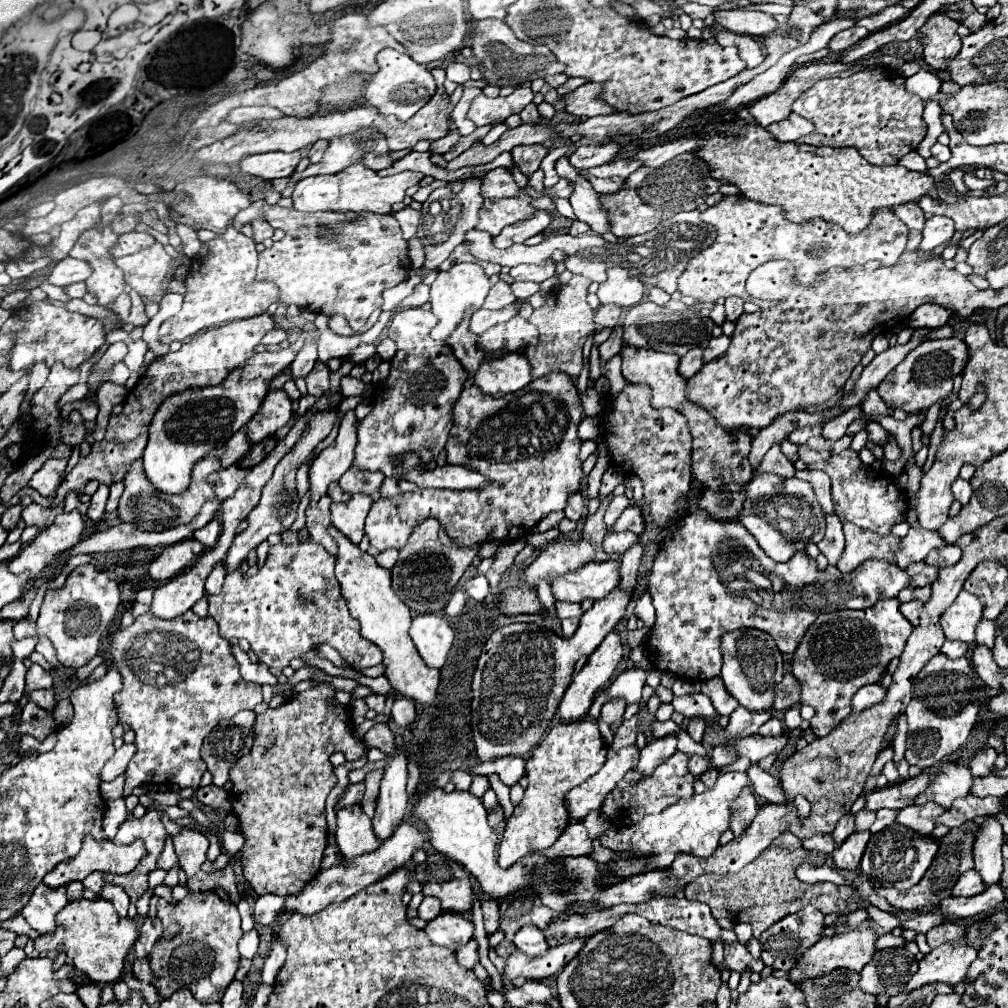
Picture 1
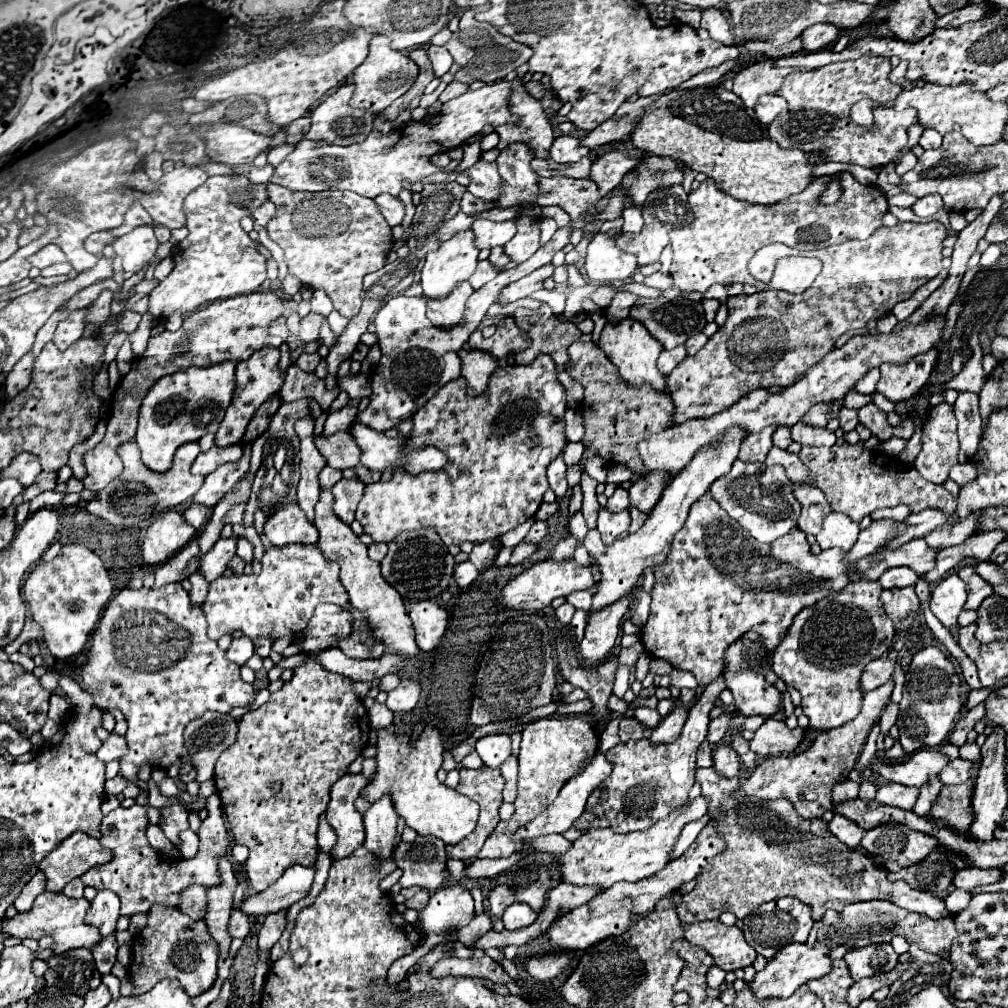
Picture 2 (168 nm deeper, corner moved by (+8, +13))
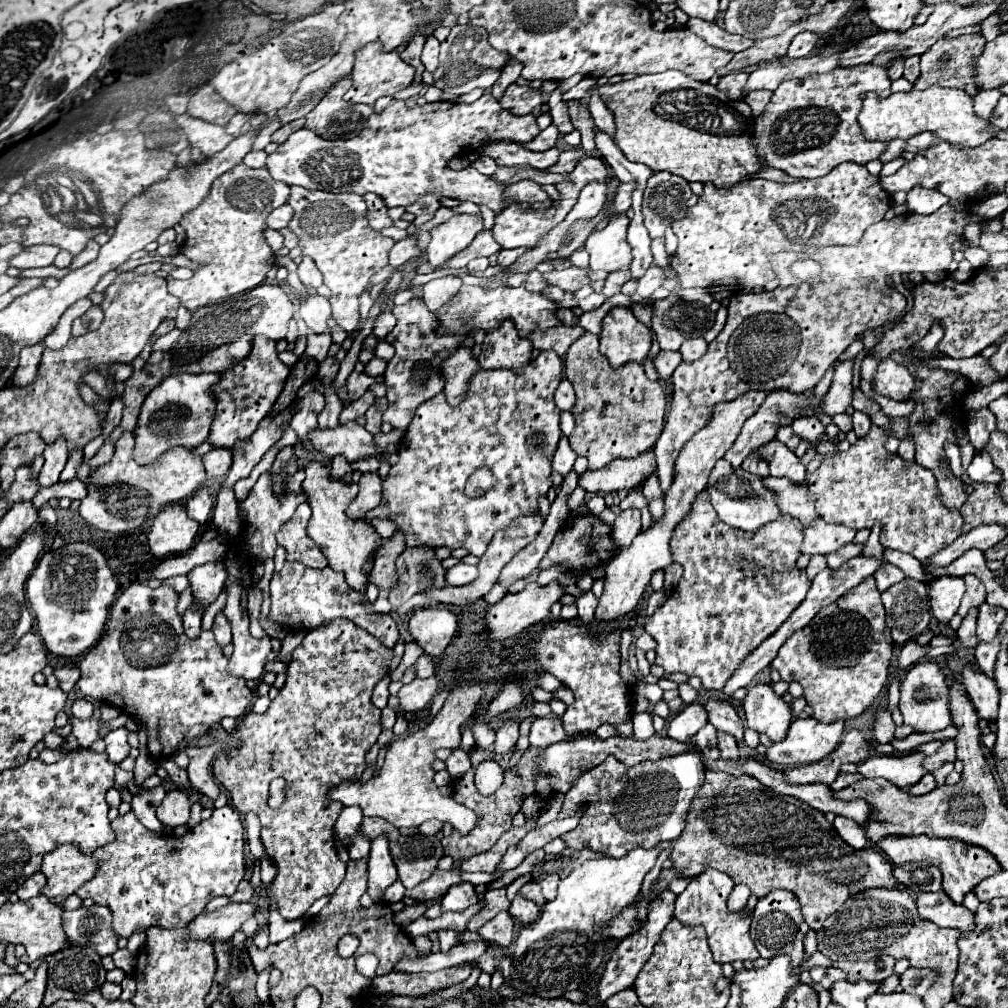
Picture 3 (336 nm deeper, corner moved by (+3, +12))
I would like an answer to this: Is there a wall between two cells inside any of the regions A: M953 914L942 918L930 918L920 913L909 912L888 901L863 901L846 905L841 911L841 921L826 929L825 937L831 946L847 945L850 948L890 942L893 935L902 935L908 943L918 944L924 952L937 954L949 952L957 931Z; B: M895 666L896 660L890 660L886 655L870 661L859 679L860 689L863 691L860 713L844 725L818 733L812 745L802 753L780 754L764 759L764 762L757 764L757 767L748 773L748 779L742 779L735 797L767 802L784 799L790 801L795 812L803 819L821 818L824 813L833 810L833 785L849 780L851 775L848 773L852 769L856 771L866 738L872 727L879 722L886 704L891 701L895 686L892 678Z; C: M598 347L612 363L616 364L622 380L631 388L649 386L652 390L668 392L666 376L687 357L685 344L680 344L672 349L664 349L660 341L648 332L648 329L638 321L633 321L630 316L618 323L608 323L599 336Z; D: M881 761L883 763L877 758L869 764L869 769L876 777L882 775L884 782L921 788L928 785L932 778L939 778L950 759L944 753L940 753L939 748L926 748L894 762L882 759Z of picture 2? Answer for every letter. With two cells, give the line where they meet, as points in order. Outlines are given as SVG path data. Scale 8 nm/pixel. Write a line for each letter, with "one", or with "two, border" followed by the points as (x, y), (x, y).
A: one
B: two, border (891, 678), (877, 686), (863, 692)
C: two, border (664, 349), (657, 356), (656, 366), (665, 376)
D: one

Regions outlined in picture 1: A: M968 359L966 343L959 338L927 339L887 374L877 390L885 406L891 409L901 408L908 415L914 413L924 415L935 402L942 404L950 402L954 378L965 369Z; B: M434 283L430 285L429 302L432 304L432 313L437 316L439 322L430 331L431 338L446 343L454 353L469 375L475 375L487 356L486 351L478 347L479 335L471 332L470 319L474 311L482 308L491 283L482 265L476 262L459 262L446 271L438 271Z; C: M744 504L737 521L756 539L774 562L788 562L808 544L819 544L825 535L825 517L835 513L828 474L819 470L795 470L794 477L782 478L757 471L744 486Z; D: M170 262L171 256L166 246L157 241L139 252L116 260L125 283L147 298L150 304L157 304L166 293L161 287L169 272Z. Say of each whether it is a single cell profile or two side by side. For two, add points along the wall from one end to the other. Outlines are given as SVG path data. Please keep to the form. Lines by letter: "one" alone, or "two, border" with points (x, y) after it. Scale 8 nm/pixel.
A: one
B: two, border (477, 308), (469, 306), (463, 312), (460, 321), (447, 336), (445, 342)
C: two, border (794, 477), (801, 478), (808, 483), (815, 496), (815, 500), (826, 514)
D: one

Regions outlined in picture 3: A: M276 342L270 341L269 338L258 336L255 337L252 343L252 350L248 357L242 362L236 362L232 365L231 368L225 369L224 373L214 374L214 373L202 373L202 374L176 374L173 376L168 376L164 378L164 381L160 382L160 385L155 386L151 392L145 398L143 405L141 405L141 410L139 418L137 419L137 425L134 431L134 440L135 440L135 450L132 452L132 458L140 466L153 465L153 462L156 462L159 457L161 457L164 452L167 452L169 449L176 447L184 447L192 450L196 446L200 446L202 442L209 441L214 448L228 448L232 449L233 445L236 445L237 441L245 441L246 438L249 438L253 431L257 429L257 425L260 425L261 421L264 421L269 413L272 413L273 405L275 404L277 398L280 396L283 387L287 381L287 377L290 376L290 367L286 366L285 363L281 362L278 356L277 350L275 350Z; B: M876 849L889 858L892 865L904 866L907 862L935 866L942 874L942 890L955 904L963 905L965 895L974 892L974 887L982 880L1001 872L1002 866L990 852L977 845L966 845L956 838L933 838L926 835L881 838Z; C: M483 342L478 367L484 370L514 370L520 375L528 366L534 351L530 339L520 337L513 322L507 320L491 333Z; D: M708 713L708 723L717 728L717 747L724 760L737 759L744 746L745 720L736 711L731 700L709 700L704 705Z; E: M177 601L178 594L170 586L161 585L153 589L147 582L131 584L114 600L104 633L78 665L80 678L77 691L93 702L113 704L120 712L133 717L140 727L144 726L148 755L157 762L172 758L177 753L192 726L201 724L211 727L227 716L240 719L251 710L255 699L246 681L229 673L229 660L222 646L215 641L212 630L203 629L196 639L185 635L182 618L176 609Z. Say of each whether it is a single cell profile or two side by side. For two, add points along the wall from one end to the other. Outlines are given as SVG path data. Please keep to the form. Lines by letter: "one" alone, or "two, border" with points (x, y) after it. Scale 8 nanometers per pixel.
A: two, border (220, 375), (210, 389), (216, 399), (216, 404), (207, 440)
B: one
C: one
D: two, border (718, 731), (722, 730), (729, 733), (742, 746)
E: one

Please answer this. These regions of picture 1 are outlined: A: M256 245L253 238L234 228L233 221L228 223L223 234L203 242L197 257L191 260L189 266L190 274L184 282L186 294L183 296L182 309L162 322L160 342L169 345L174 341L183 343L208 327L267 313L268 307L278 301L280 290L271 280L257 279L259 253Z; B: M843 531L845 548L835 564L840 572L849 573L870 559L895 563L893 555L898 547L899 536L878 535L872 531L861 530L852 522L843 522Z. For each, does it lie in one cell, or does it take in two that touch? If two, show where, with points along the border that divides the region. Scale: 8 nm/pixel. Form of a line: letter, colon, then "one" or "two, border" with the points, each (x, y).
A: one
B: one

